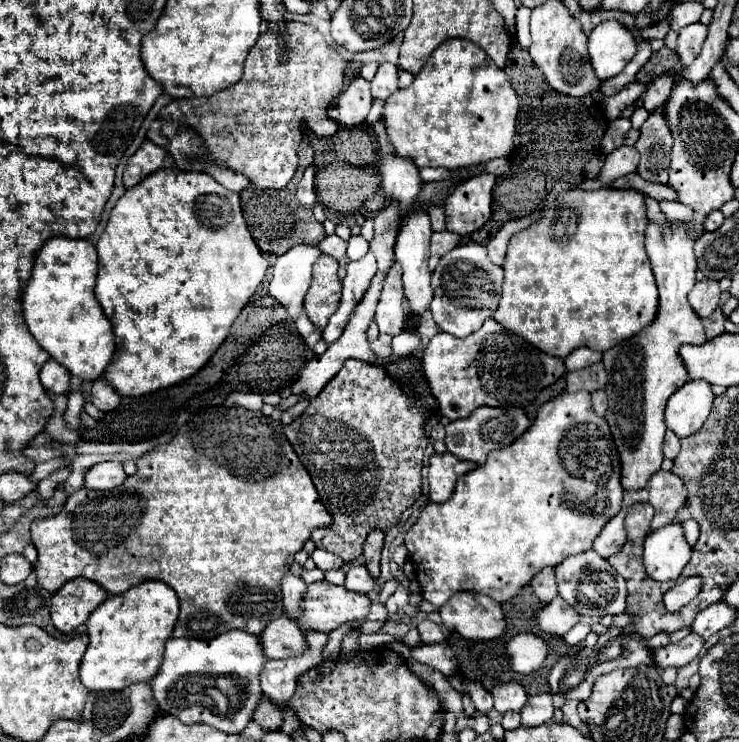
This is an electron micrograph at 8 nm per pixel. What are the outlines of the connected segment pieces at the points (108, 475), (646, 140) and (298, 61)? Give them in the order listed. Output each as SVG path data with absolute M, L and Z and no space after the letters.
M101 462L85 474L85 486L89 490L111 490L125 482L127 474L119 462Z
M661 110L651 112L651 116L645 120L635 148L641 154L641 162L637 168L639 176L649 182L667 184L671 132L667 132L667 122Z
M291 22L291 58L283 66L279 66L279 44L271 34L263 34L257 44L251 48L243 78L233 84L231 88L217 92L209 98L185 98L185 100L173 100L167 104L159 118L161 120L173 120L173 122L185 122L193 130L197 130L203 140L207 142L209 156L203 160L225 164L233 170L239 170L245 174L255 186L259 188L275 188L281 190L289 184L289 180L297 172L297 146L301 142L303 130L301 124L305 122L309 130L315 130L317 136L333 136L337 132L337 122L327 116L327 108L331 100L335 100L345 84L345 66L347 62L333 50L327 40L311 26Z

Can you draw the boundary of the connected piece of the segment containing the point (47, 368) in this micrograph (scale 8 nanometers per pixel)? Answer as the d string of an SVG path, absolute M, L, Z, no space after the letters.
M53 358L41 368L41 384L53 394L69 392L69 386L71 386L69 380L71 380L69 370L63 368L59 362L55 362Z

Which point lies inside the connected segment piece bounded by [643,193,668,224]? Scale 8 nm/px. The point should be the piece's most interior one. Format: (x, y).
(653, 210)

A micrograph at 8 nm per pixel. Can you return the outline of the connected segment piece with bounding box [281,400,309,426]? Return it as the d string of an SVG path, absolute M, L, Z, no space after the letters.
M299 400L295 406L291 406L289 410L285 410L283 412L283 418L281 418L281 422L287 426L287 424L291 424L299 414L303 414L303 410L309 406L309 402L307 400Z

